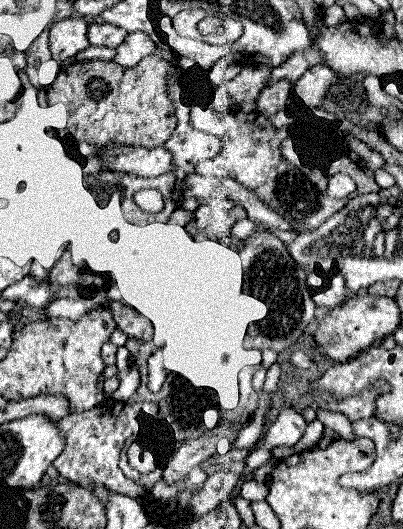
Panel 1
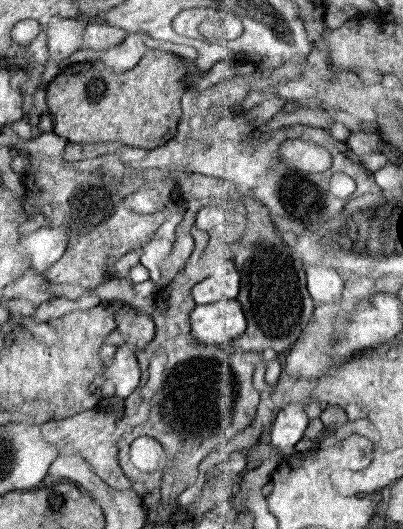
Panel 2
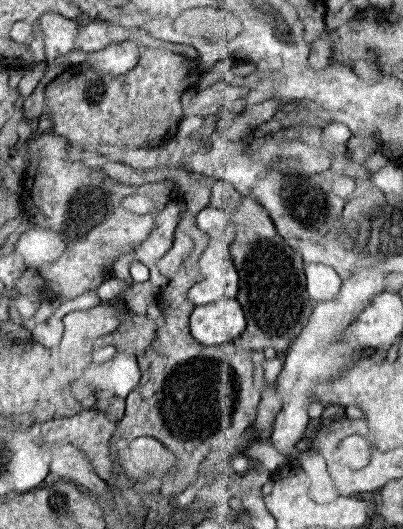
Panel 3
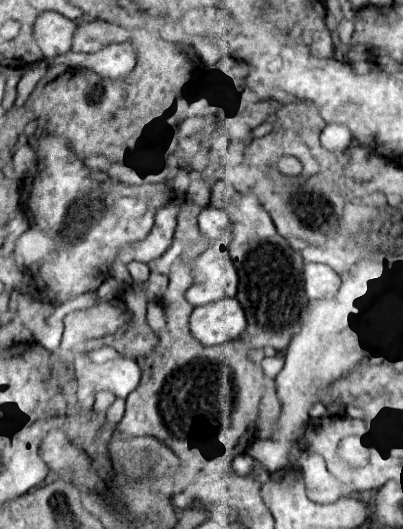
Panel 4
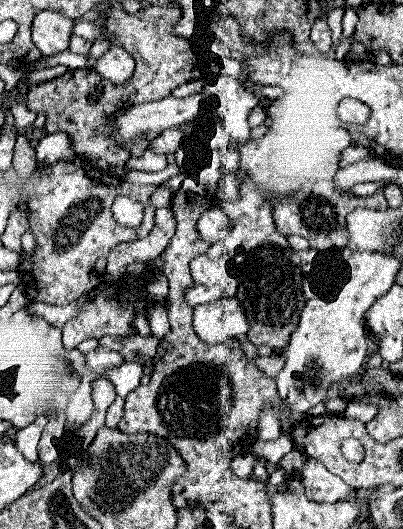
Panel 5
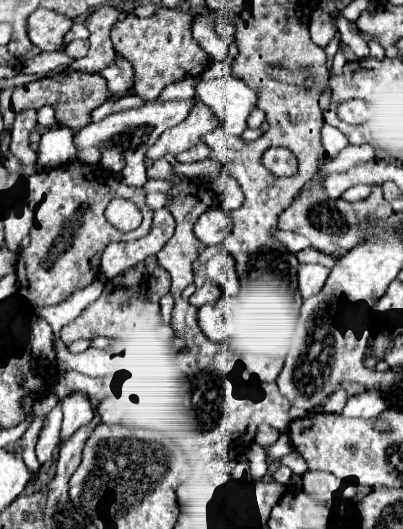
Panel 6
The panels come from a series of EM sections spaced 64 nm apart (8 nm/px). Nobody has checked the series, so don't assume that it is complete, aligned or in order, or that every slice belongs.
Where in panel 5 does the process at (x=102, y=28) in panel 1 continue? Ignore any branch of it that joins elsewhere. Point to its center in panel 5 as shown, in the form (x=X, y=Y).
(x=78, y=45)

